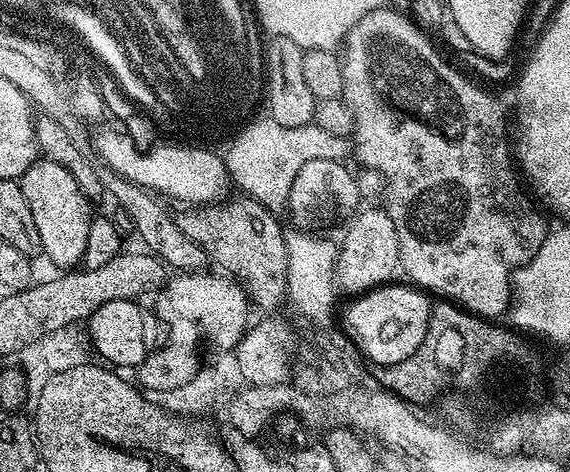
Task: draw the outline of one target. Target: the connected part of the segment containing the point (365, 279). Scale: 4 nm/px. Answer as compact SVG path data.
M383 208L377 210L362 209L348 223L349 231L345 239L340 239L337 252L336 285L349 296L360 296L382 284L388 283L393 273L398 273L401 257L399 256L399 236L391 216Z

